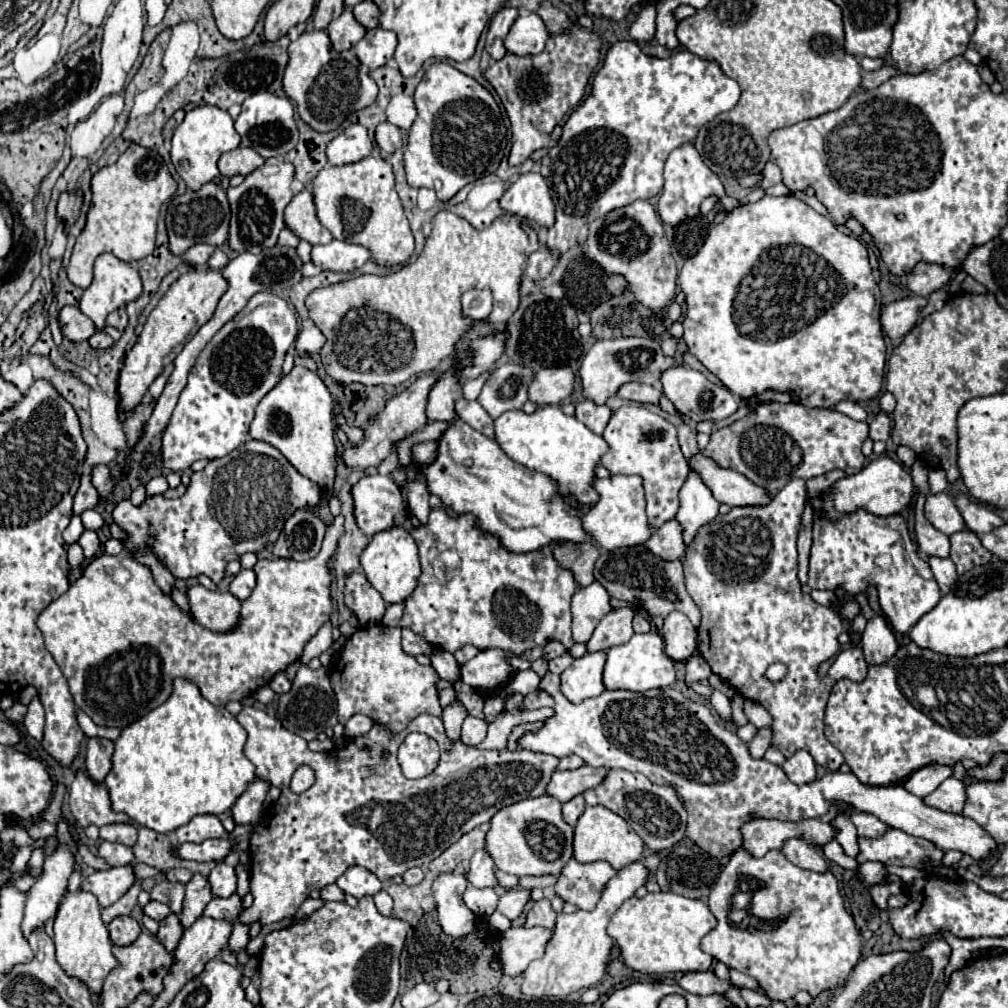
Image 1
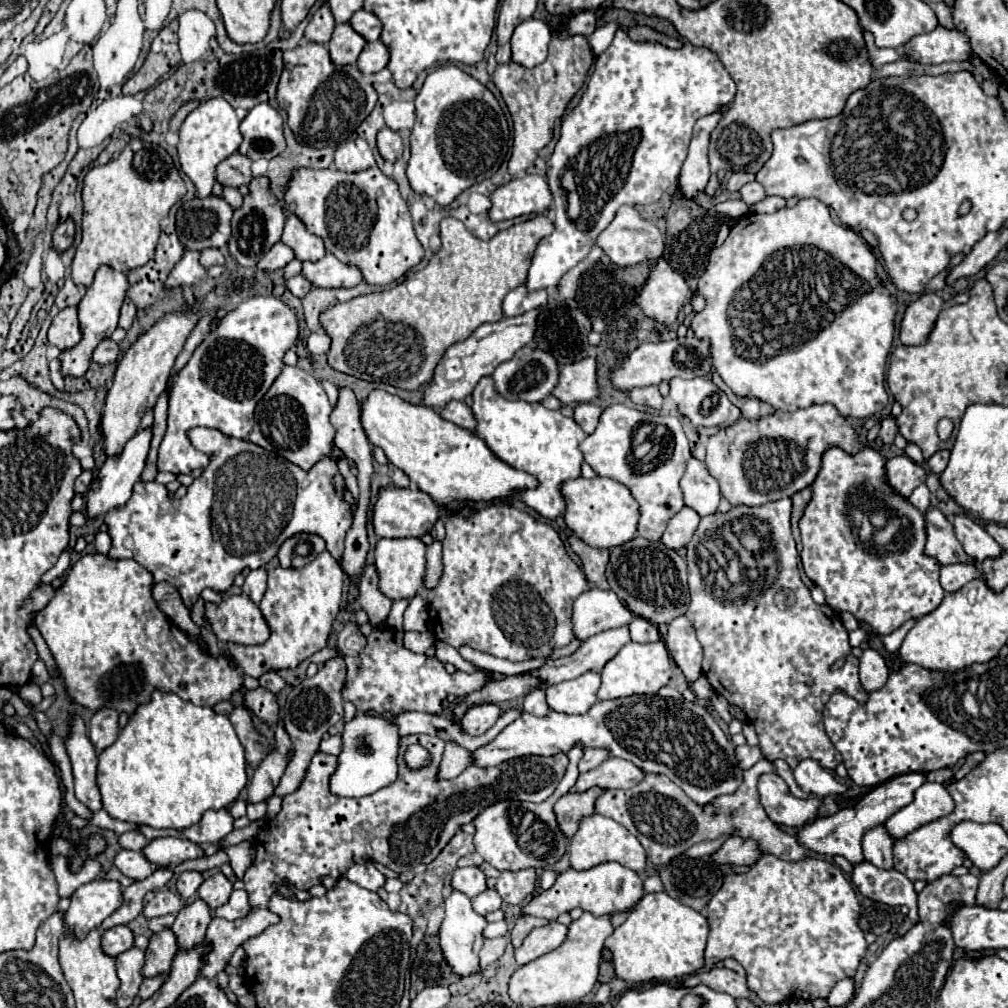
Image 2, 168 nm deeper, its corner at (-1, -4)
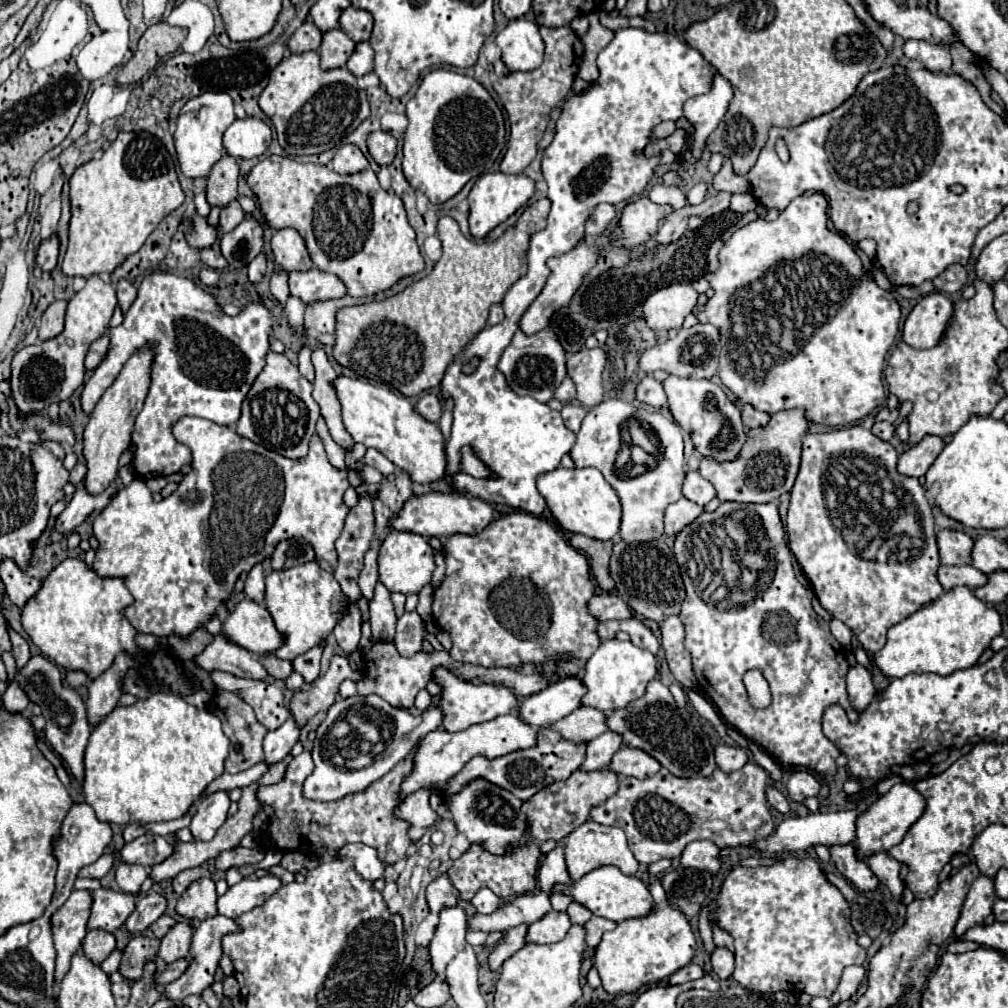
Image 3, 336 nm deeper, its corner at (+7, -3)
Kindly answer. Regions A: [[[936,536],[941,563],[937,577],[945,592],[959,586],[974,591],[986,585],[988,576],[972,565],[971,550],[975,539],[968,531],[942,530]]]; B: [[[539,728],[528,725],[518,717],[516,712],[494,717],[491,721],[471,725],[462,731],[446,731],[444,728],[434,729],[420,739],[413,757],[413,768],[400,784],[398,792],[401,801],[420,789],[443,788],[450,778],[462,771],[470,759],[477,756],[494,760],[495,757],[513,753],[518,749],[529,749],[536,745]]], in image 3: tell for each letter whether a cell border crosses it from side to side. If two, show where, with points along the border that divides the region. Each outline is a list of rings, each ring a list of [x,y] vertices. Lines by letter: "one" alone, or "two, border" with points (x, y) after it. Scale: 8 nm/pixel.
A: two, border (971, 564), (956, 565), (941, 565)
B: one

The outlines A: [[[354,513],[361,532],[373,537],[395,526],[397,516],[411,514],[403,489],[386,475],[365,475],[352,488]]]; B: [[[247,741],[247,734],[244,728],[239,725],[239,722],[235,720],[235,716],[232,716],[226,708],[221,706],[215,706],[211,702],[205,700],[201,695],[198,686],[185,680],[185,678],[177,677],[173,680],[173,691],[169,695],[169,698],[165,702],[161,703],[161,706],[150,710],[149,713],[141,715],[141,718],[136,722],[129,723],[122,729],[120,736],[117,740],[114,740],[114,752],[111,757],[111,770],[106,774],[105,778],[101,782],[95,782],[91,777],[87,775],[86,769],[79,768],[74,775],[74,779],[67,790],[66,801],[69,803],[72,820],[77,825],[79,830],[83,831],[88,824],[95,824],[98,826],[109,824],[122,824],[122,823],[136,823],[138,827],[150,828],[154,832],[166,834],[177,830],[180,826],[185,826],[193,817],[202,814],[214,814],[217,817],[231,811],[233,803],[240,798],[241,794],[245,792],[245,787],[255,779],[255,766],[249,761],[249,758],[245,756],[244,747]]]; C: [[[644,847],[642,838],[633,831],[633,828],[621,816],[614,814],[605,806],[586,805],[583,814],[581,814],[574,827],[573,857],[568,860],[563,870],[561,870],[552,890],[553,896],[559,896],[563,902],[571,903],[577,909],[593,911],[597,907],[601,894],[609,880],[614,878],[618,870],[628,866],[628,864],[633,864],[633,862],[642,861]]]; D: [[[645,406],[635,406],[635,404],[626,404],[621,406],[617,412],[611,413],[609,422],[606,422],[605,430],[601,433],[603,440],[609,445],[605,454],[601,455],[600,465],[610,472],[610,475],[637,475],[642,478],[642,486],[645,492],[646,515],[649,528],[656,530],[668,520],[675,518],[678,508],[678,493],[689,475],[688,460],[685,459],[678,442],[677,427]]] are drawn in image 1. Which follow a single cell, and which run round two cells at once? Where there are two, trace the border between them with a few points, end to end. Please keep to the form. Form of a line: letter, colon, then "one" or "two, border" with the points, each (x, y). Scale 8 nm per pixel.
A: one
B: two, border (101, 781), (104, 783), (107, 791), (110, 807), (114, 811), (122, 812), (131, 821)
C: two, border (572, 857), (581, 862), (605, 860), (617, 871)
D: one

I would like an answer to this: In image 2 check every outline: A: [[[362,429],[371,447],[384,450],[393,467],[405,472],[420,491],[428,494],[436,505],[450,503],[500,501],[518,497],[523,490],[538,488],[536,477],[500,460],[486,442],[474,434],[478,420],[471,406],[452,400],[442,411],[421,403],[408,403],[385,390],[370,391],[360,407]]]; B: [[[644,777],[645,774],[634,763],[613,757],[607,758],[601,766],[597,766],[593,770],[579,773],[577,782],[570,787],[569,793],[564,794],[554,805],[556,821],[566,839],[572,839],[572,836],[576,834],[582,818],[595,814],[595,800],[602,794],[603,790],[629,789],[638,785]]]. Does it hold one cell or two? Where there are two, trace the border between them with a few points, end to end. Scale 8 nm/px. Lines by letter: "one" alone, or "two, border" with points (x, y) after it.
A: two, border (439, 411), (448, 421), (473, 432)
B: two, border (603, 789), (594, 786), (581, 792), (569, 793)

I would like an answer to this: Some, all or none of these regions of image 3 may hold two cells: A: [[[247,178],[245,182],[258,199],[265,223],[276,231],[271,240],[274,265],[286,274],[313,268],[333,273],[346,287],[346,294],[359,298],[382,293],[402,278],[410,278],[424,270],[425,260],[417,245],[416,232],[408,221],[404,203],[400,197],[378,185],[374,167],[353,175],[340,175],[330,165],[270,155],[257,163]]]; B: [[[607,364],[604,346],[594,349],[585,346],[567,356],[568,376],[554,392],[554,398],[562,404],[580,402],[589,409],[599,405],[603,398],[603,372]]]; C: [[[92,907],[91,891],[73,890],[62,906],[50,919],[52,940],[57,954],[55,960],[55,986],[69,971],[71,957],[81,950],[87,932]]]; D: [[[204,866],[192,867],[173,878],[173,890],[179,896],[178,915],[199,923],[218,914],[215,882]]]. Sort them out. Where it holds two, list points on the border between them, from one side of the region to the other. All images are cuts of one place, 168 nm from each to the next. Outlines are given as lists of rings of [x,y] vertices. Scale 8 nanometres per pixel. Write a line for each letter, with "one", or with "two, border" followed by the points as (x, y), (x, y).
A: two, border (276, 231), (284, 227), (293, 228), (304, 241), (309, 258), (315, 267)
B: two, border (567, 377), (574, 383), (576, 400)
C: one
D: two, border (209, 878), (202, 877), (194, 880), (179, 896)

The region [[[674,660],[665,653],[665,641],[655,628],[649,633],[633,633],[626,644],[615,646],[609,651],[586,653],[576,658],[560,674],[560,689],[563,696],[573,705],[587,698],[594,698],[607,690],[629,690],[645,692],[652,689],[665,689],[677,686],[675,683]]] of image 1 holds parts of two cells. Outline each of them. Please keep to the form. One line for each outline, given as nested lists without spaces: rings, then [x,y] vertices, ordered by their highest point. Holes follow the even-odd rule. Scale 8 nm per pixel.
[[[655,628],[649,633],[633,633],[629,642],[606,651],[603,685],[607,690],[629,690],[638,693],[674,687],[678,683],[675,683],[673,666],[677,667],[674,660],[665,653],[665,641]]]
[[[606,652],[586,653],[576,658],[560,674],[560,689],[563,696],[573,705],[580,704],[587,698],[594,698],[605,691],[603,670]]]

